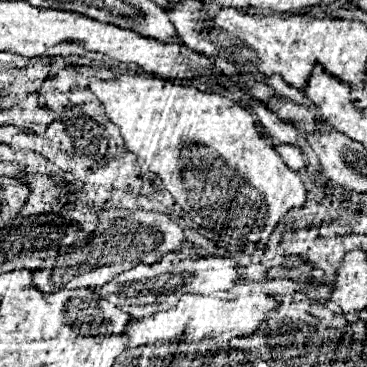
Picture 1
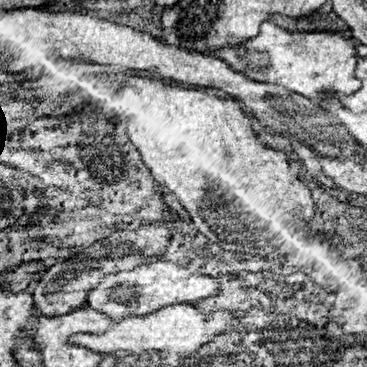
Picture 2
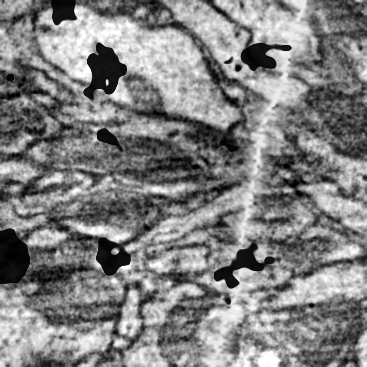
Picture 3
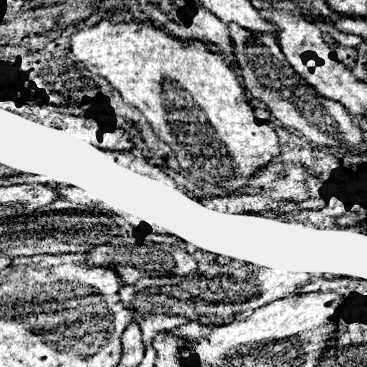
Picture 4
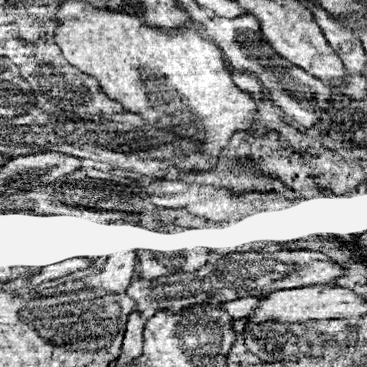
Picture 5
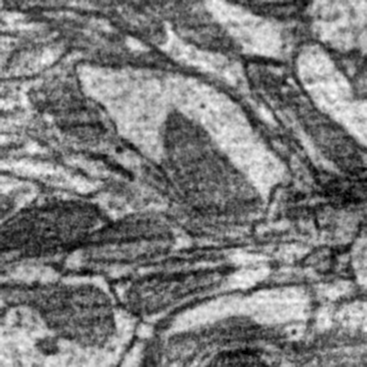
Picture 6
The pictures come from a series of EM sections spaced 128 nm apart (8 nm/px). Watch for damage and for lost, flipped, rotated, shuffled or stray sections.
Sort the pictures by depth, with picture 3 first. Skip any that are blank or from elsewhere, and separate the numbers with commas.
3, 5, 4, 6, 1, 2

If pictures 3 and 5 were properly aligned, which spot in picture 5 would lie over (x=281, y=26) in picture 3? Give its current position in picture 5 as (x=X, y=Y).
(x=279, y=6)

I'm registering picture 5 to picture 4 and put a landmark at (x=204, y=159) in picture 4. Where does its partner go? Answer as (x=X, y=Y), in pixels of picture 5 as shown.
(x=199, y=154)

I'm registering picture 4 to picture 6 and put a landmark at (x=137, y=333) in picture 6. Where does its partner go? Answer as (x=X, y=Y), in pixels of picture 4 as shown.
(x=135, y=340)

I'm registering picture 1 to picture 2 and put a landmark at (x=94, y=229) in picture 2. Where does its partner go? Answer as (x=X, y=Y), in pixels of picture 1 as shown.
(x=87, y=223)

